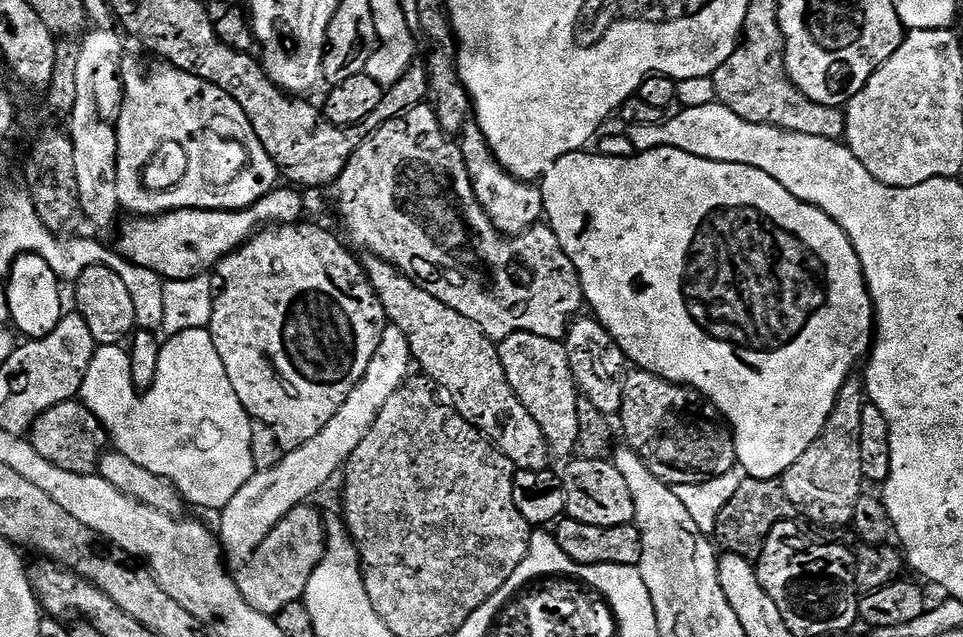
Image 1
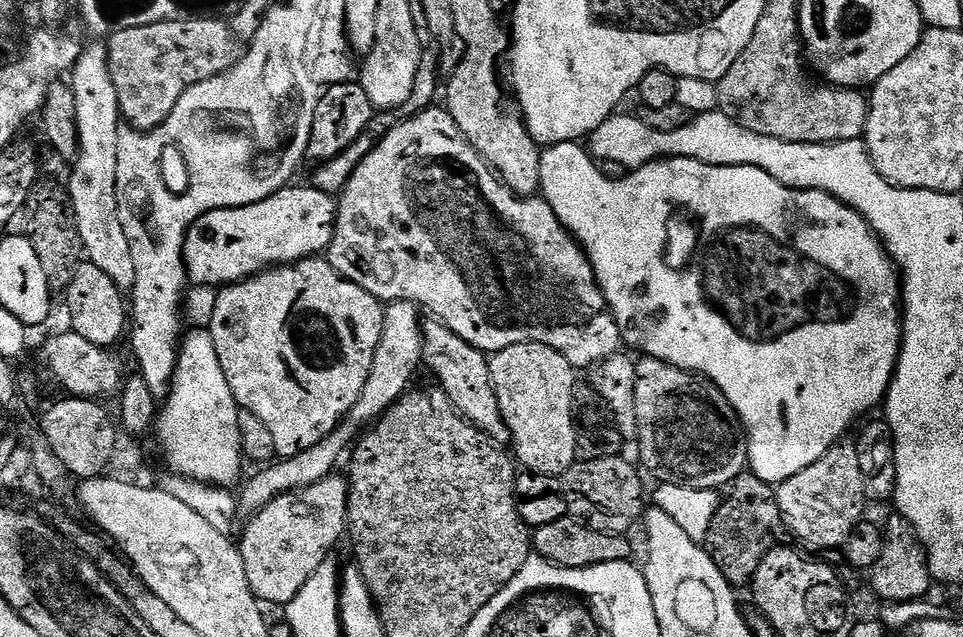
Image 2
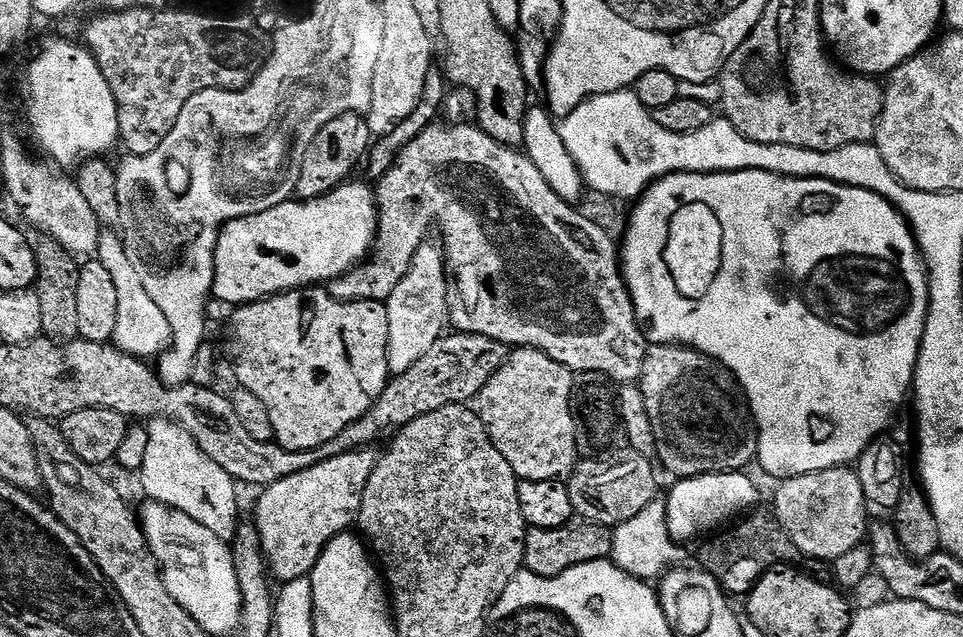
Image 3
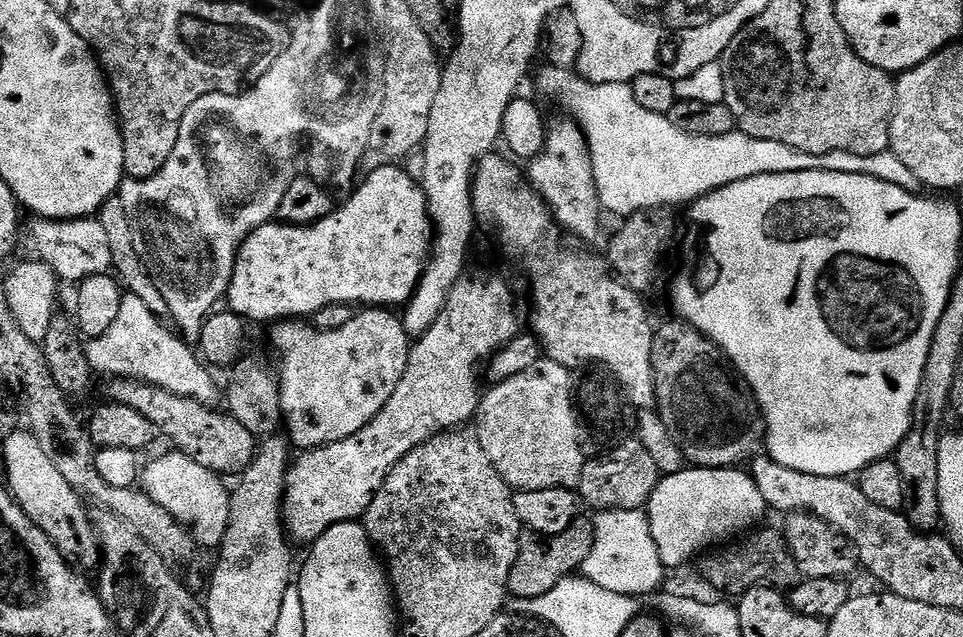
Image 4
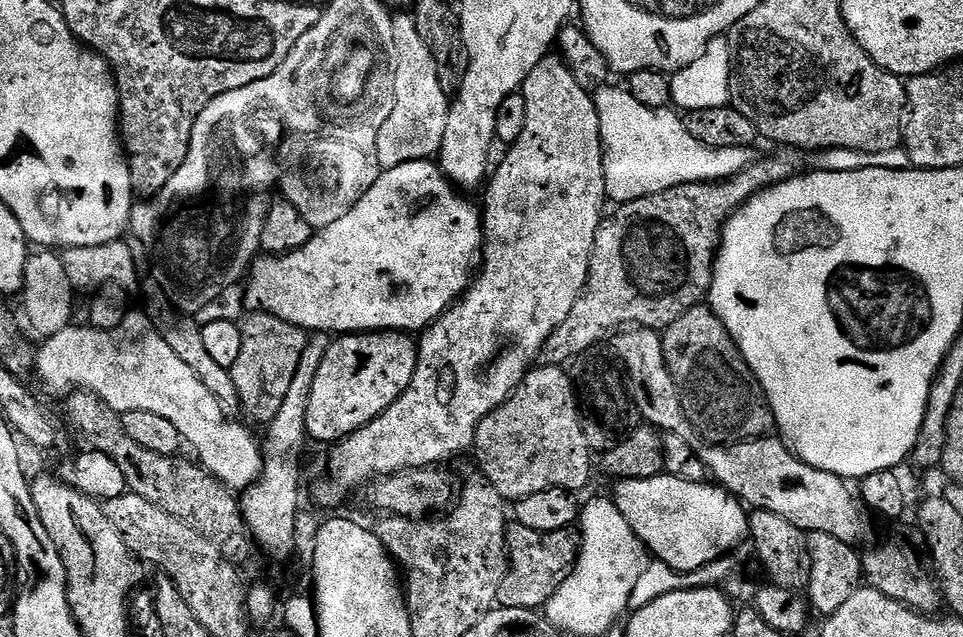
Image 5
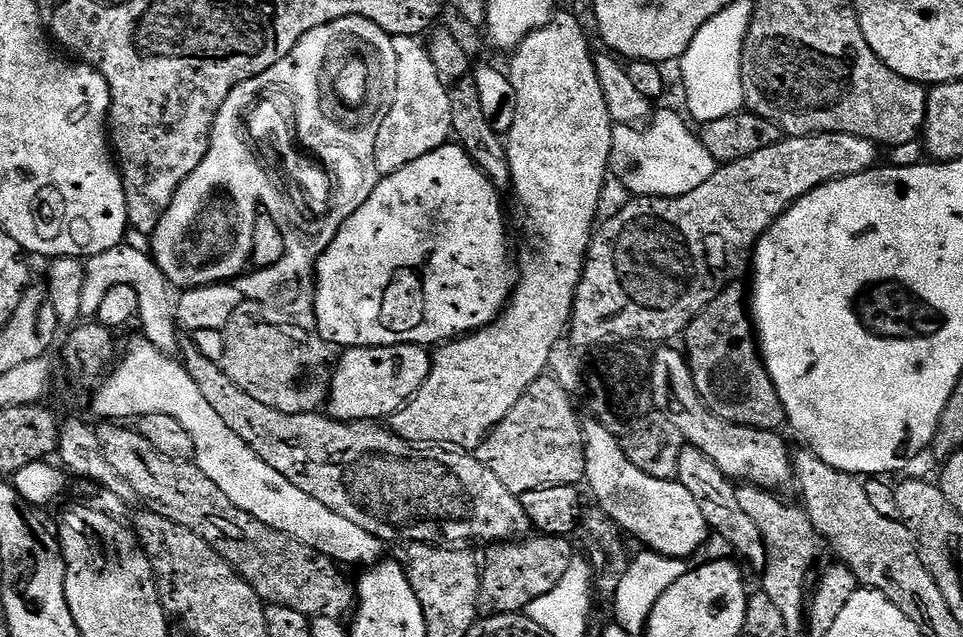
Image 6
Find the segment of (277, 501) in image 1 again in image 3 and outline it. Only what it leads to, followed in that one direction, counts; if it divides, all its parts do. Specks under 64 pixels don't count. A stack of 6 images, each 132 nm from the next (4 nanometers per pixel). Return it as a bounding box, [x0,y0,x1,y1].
[386,242,450,376]

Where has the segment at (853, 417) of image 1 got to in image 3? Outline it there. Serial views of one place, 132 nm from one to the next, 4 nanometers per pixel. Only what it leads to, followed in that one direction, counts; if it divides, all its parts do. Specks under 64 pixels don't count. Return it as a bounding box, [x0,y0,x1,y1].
[774,466,870,562]

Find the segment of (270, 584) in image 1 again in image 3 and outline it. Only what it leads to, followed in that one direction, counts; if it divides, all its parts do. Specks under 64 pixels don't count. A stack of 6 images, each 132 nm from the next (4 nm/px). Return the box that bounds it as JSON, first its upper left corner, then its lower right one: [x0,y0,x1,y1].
[254,450,377,582]

